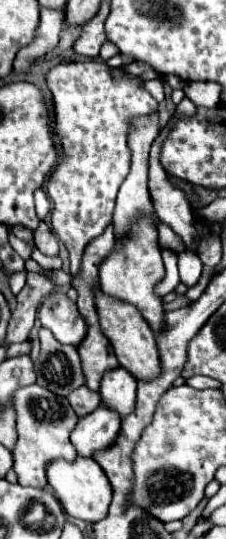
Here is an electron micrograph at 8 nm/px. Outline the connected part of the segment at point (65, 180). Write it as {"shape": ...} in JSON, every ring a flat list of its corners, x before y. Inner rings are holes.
{"shape":[[104,61,56,65,44,75,54,101,54,135,62,145,62,157,48,177,46,193,54,205,52,229,70,253,72,275,80,271,86,245,112,225,116,193,130,169,126,143,130,117,146,115,158,107,142,83,161,75,138,61,120,68,127,77,112,77,112,69]]}

